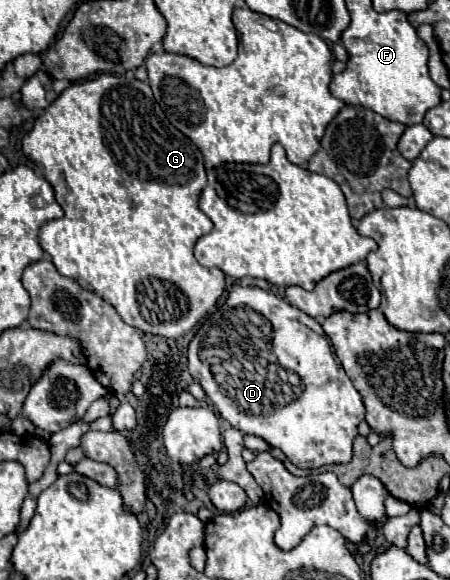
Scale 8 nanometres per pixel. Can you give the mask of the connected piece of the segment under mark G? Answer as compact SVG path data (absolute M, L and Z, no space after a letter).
M100 74L94 80L86 80L86 82L76 82L70 84L34 122L34 128L28 136L24 136L22 140L22 150L24 154L42 170L38 170L52 186L56 192L56 200L64 210L64 218L60 220L52 220L46 222L40 228L38 240L40 246L50 254L56 270L62 276L74 278L82 288L92 290L94 294L98 294L100 298L104 298L108 304L114 306L114 310L120 314L120 318L134 326L140 328L146 334L158 334L164 338L180 338L186 332L190 332L218 302L218 298L224 292L226 286L226 276L220 268L204 268L198 264L198 260L194 258L192 250L194 244L200 236L208 234L212 230L212 220L198 208L198 200L200 194L206 186L206 172L204 172L204 158L202 152L198 150L196 144L192 144L184 134L180 134L164 116L162 108L154 102L152 98L152 90L146 82L140 82L136 78L126 78L126 76L118 76L118 74Z

